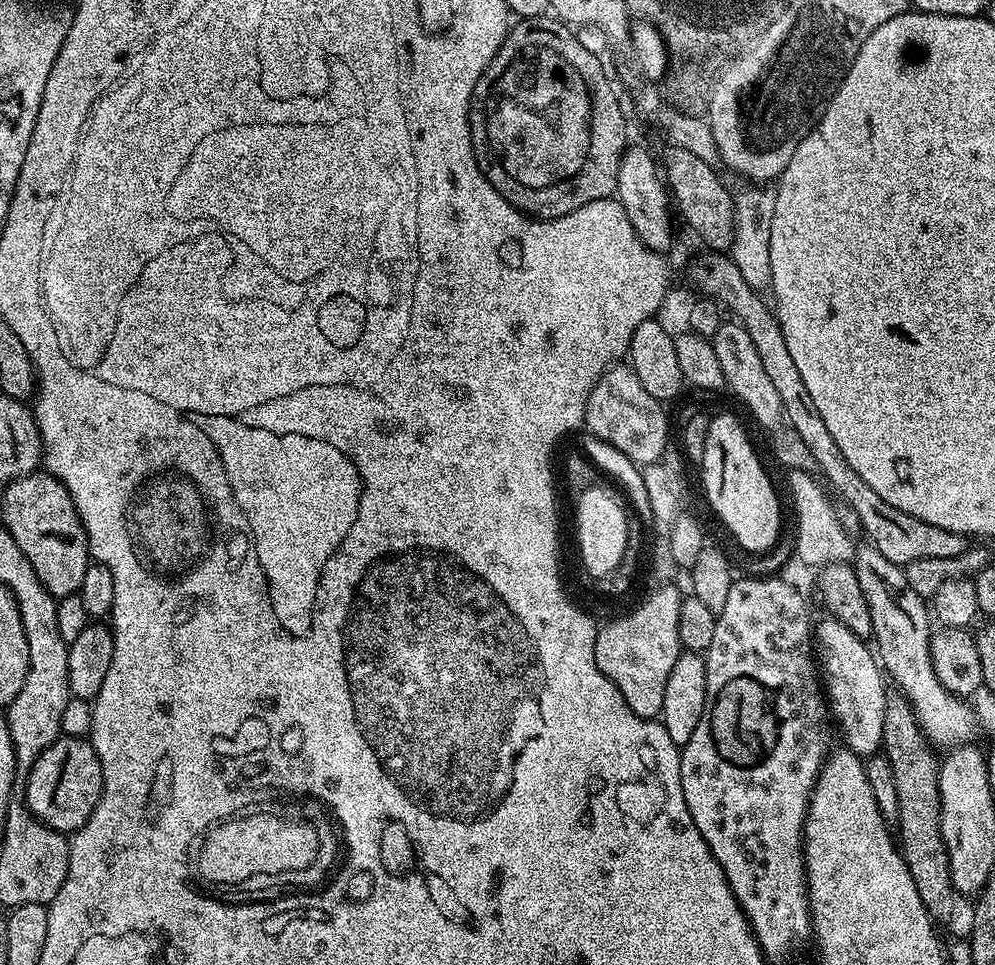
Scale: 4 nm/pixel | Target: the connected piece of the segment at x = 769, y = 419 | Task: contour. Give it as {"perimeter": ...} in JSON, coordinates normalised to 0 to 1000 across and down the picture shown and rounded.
{"perimeter":[[[725,334],[722,338],[722,346],[714,351],[718,359],[718,367],[722,367],[722,376],[726,378],[726,388],[731,405],[736,405],[746,418],[752,422],[752,427],[768,444],[785,442],[788,435],[788,422],[786,412],[782,412],[782,404],[778,404],[765,372],[762,371],[762,363],[758,360],[758,350],[743,334]]]}

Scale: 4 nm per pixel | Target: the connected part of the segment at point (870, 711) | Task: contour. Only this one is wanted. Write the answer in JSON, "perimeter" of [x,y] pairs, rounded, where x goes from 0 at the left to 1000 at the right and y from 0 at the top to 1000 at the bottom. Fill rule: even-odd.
{"perimeter":[[[828,640],[818,651],[818,672],[822,677],[822,692],[830,710],[830,730],[838,743],[838,750],[848,762],[851,778],[865,785],[879,783],[885,778],[888,769],[888,745],[890,727],[894,720],[888,714],[890,701],[878,679],[867,662],[857,657],[846,645],[839,640]]]}

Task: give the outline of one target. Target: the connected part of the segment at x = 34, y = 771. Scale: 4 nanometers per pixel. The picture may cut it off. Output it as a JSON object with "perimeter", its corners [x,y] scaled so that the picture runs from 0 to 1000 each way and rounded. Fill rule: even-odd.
{"perimeter":[[[61,762],[59,767],[42,777],[28,799],[24,832],[48,858],[61,864],[77,862],[90,848],[103,823],[103,794],[98,781],[87,766]]]}

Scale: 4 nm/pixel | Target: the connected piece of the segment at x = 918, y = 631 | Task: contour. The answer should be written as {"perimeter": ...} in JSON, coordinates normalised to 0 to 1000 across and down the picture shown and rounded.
{"perimeter":[[[865,564],[859,569],[858,588],[862,607],[866,607],[866,616],[870,616],[870,628],[874,628],[875,662],[880,663],[878,672],[887,695],[894,702],[895,708],[897,705],[905,712],[902,714],[909,722],[916,726],[921,747],[938,772],[946,771],[949,777],[956,777],[980,768],[981,742],[973,731],[976,728],[951,715],[951,711],[947,711],[939,698],[935,682],[939,647],[935,641],[934,627],[915,609],[906,585],[882,574],[877,564]]]}

